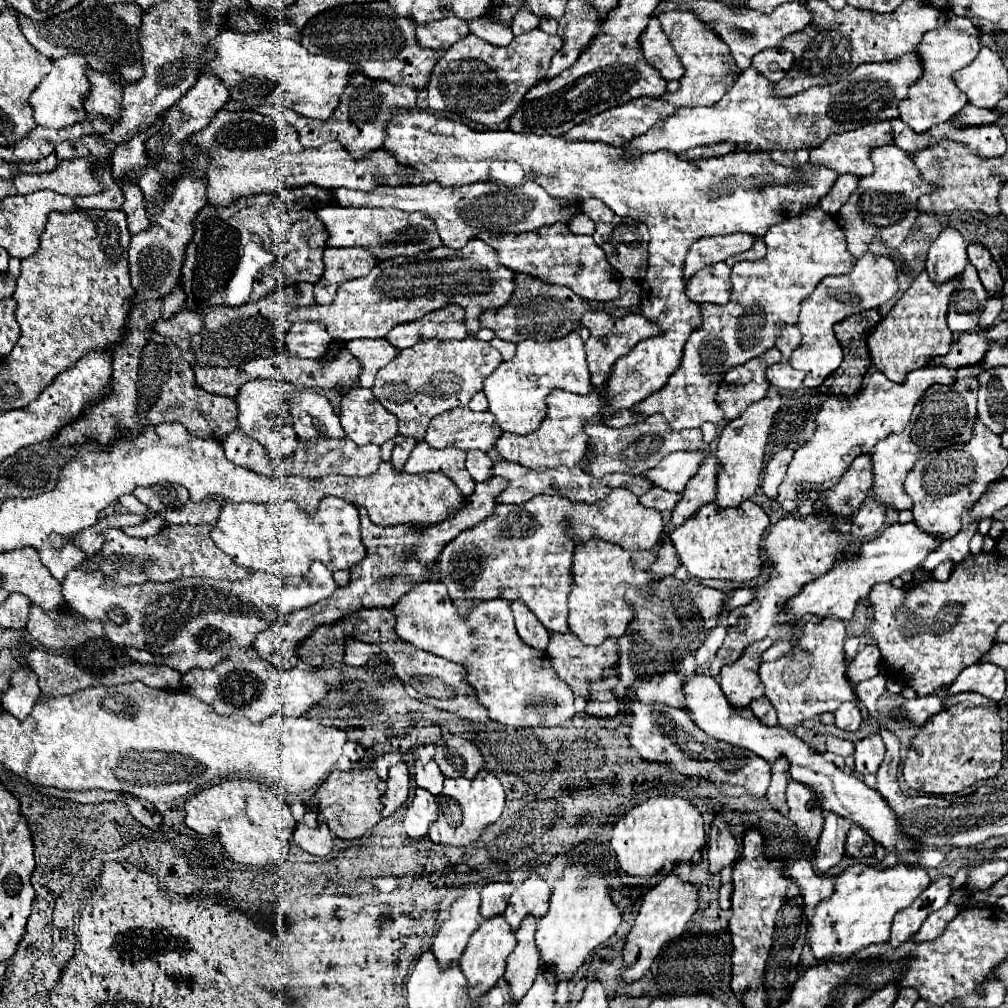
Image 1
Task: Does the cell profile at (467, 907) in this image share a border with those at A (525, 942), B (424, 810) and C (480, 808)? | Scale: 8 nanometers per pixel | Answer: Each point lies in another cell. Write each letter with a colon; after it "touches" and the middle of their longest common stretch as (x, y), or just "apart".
A: apart
B: apart
C: apart

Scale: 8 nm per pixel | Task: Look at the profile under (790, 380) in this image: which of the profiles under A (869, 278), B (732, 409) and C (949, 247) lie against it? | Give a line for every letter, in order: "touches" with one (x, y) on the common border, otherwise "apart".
A: touches (797, 369)
B: touches (767, 379)
C: apart

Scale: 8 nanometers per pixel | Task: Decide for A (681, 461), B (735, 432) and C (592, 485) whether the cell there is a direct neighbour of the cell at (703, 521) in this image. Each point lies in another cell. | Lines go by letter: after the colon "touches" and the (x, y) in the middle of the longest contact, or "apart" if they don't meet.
A: apart
B: touches (731, 506)
C: apart

